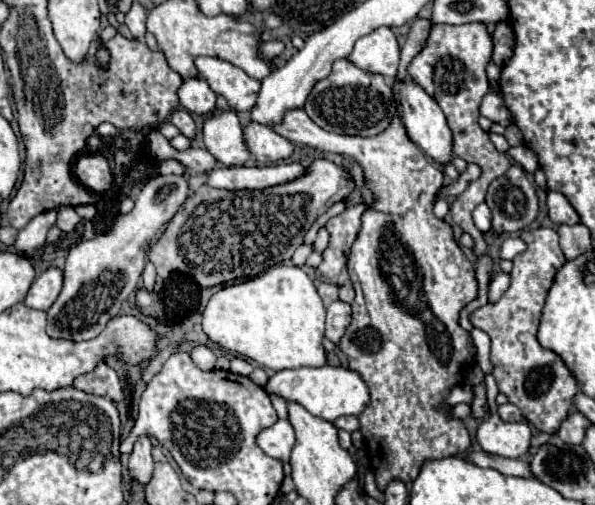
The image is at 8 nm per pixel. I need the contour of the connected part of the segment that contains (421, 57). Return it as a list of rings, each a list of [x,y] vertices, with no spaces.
[[[466,23],[466,25],[434,25],[430,31],[430,37],[426,41],[426,47],[414,57],[414,61],[408,67],[408,75],[440,105],[444,111],[448,125],[454,133],[454,153],[460,155],[468,163],[480,165],[482,177],[468,185],[468,189],[462,193],[462,209],[450,209],[452,219],[456,225],[460,225],[466,233],[470,233],[476,241],[474,253],[484,255],[486,243],[482,239],[482,233],[472,223],[472,211],[484,203],[486,189],[490,181],[504,175],[510,169],[508,155],[496,151],[486,131],[480,129],[478,117],[480,117],[480,103],[484,95],[490,89],[488,77],[486,77],[486,65],[490,61],[490,47],[492,39],[486,31],[486,25],[482,23]]]

